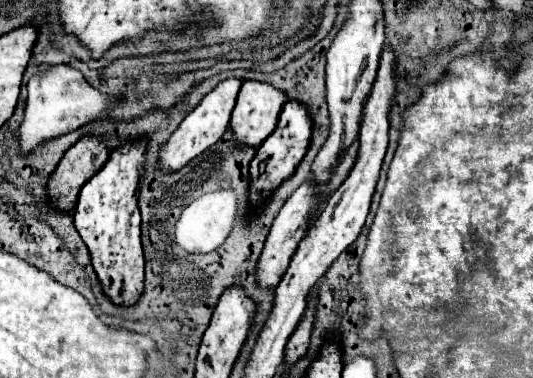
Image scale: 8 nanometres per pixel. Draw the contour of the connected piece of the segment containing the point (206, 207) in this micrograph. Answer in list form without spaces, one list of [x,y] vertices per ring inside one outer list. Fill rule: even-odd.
[[[216,190],[196,198],[190,206],[184,208],[176,226],[174,226],[174,244],[192,254],[206,254],[218,248],[226,236],[232,232],[236,218],[236,194],[234,190]]]

